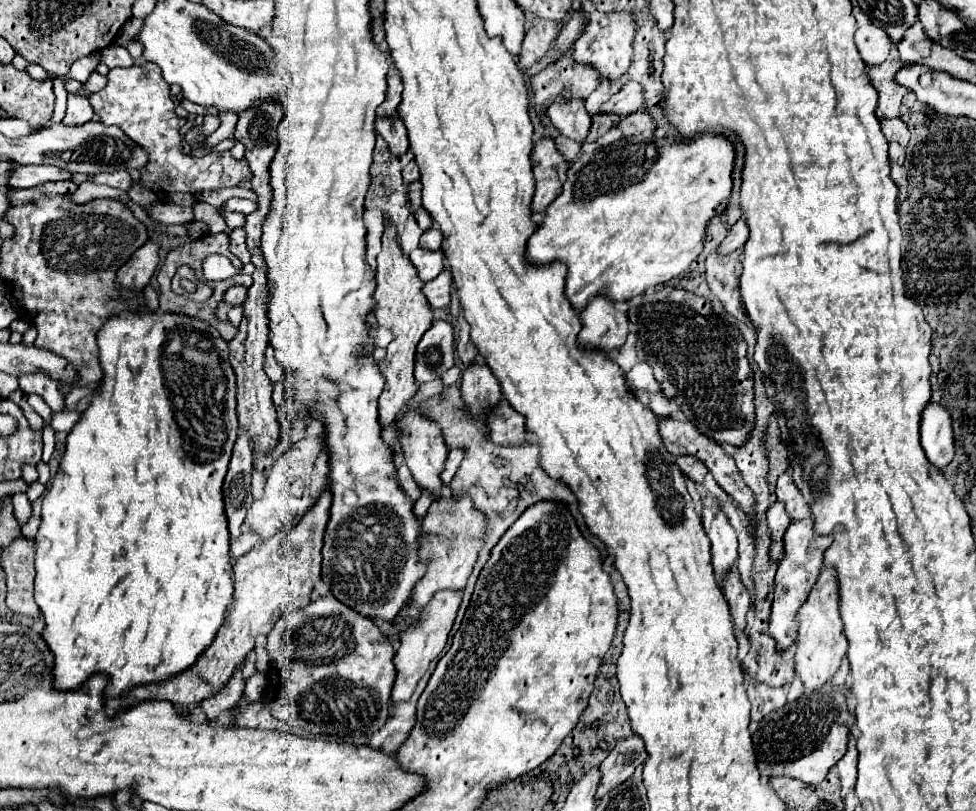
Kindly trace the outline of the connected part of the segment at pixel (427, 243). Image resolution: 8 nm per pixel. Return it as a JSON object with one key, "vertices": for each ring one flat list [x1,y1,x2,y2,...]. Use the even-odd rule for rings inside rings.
{"vertices":[[432,225,428,231,422,233,420,237,420,247,422,249,428,249,428,251,436,251,436,249,442,249,442,231]]}

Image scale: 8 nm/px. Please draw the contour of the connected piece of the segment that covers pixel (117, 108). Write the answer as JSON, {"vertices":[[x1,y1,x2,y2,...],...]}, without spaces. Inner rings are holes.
{"vertices":[[148,61,142,67,132,65,126,69,110,69,108,85,92,93,90,105,94,113,100,115,102,123,118,125,134,143,138,143,148,153,146,167,140,169,140,179,134,183,140,189,154,193,200,193,206,189,224,189,250,185,250,167,246,159,236,161,230,151,210,153,204,157,192,157,182,153,180,129,186,119,178,117,174,111,174,101,170,97,170,85,162,79,162,69]]}

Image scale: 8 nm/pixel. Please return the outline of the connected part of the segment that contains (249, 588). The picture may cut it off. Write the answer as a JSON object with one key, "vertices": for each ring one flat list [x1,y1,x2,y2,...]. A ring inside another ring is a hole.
{"vertices":[[328,483,324,485,318,501,306,511,302,521,290,531,278,531,260,543,258,549,248,551,234,563,234,603,226,611,226,621,216,633,212,645,196,659,192,667,186,671,158,683,136,685,128,691,128,695,120,701,118,709,126,709,138,701,146,699,166,699,180,709,188,709,190,703,204,701,220,691,220,687,230,679,234,669,246,659,246,655,254,649,254,639,260,633,270,633,278,623,280,615,306,607,310,603,310,593,320,579,322,567,322,537,326,531,326,523,330,519,332,495]]}

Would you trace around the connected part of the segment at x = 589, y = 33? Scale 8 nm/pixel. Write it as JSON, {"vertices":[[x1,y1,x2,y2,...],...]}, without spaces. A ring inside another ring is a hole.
{"vertices":[[592,11,588,15,586,33,574,45,574,53,572,53,574,61,594,67,600,73,600,79,614,81,614,79,622,77,630,67,632,41,636,35,636,27,638,27,636,19,628,11,610,11,610,13]]}

